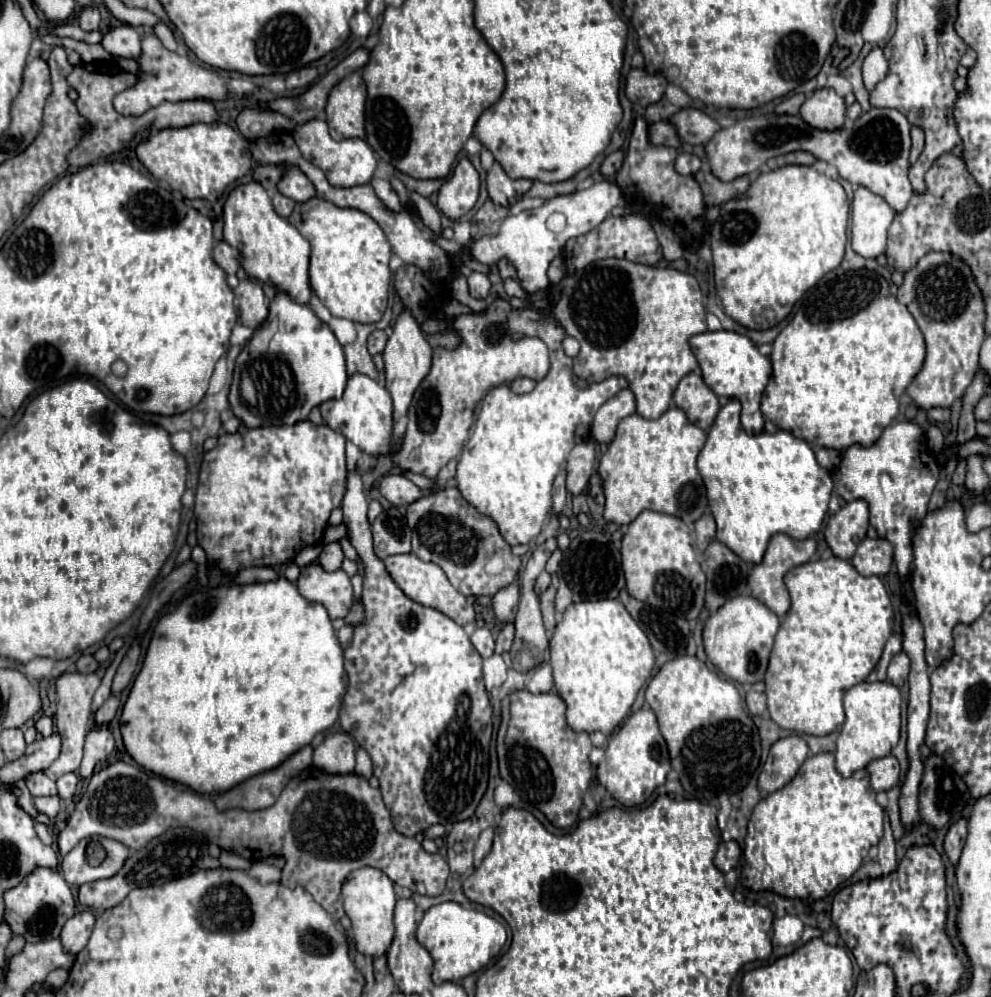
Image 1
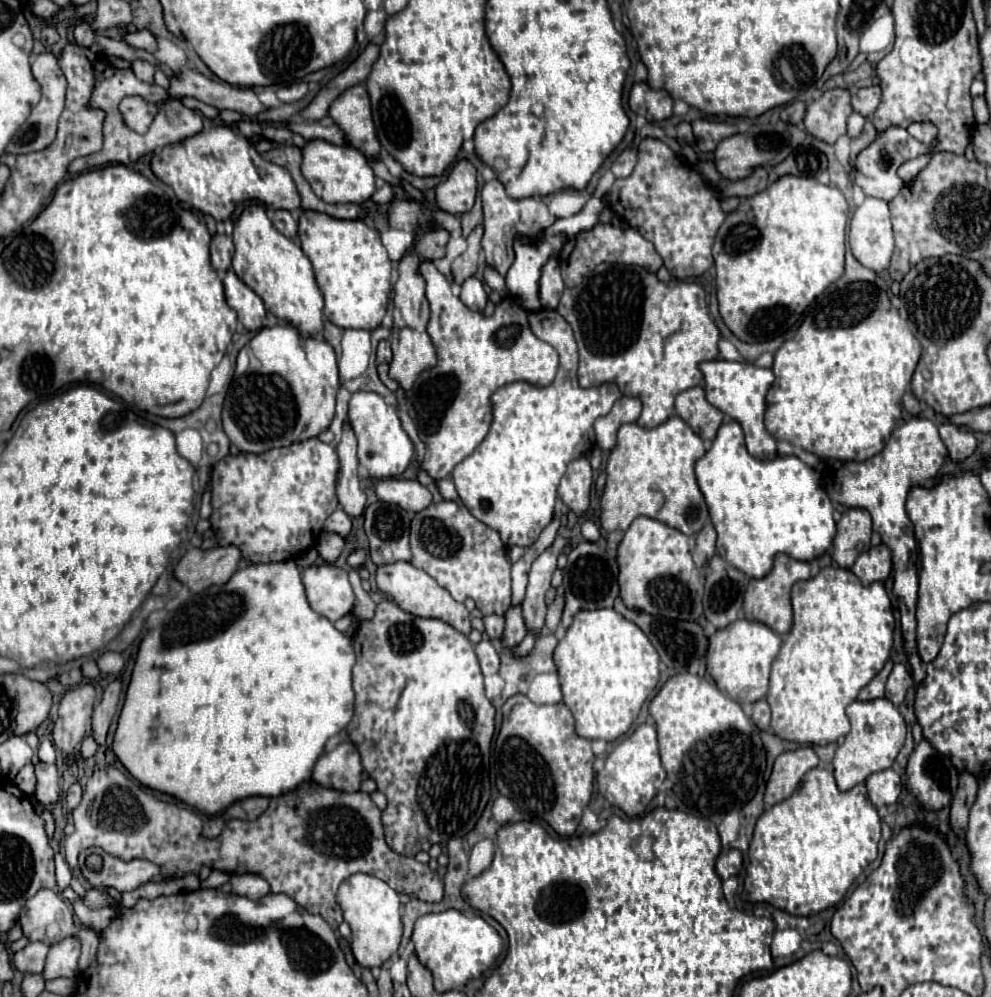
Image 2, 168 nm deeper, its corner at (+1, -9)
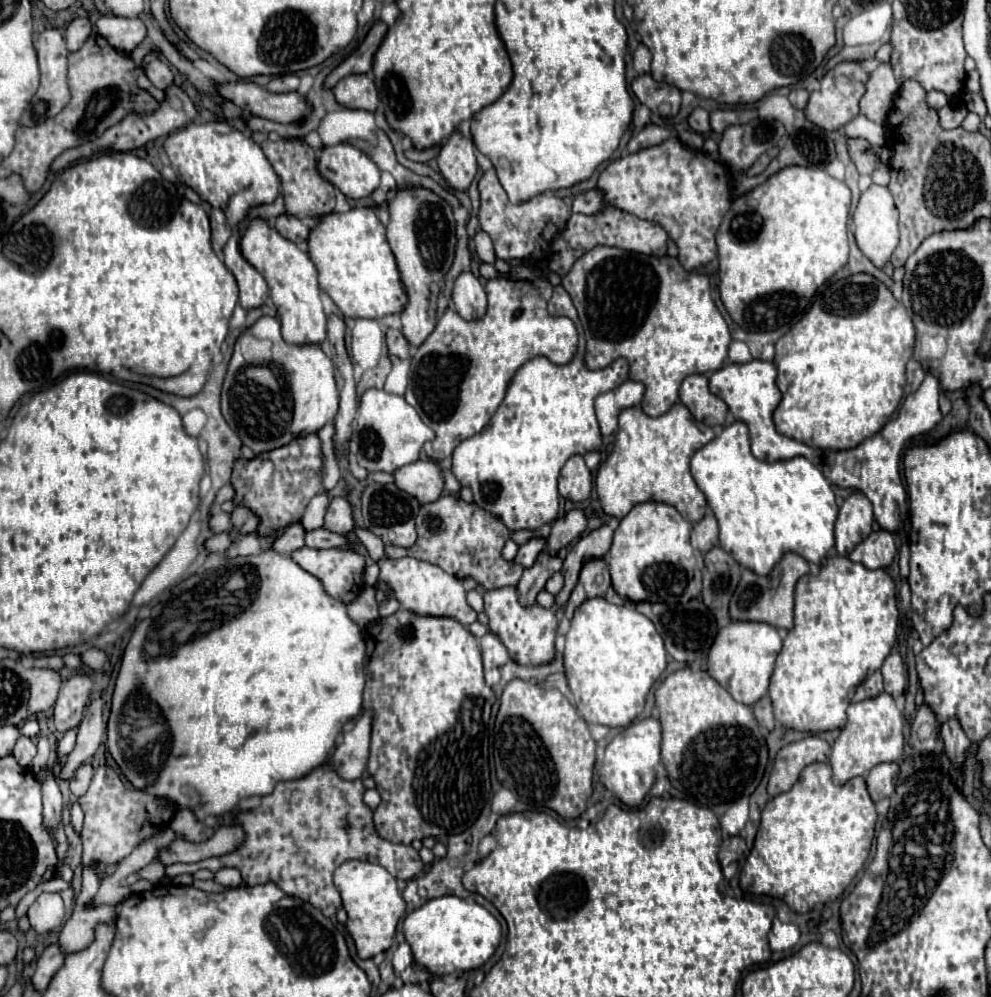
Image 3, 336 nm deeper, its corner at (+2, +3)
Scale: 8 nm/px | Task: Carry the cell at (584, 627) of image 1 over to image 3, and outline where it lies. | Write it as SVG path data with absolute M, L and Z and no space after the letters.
M603 597L583 601L571 619L571 627L565 635L563 667L569 689L575 699L575 707L587 723L599 723L607 727L627 727L645 705L645 697L653 683L661 677L667 665L667 653L663 639L655 631L655 625L629 605L613 605Z

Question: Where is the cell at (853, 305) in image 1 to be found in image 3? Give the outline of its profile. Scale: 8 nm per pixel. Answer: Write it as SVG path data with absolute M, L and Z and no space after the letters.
M857 273L839 281L827 281L825 285L821 285L813 297L813 305L807 311L807 315L797 321L777 343L775 343L775 367L777 367L777 387L781 391L781 401L773 413L773 421L779 433L797 439L809 447L815 449L853 449L859 443L863 443L867 437L873 437L875 433L879 433L883 429L883 425L891 419L891 415L895 413L895 409L899 407L899 401L903 397L903 385L905 385L905 365L913 355L913 345L915 345L915 325L911 321L911 317L907 317L907 311L903 309L903 305L899 301L895 301L895 297L891 295L891 291L873 275L867 273Z

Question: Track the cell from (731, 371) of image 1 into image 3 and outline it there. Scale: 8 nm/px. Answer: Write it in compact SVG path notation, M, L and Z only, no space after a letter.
M751 359L747 363L727 363L709 377L709 389L713 395L721 397L727 403L727 407L735 415L735 419L747 423L751 451L755 453L755 457L759 457L763 461L779 461L783 457L801 455L801 457L807 457L809 461L815 461L815 465L819 465L823 461L823 451L813 449L801 441L789 439L775 431L773 411L781 397L777 385L775 385L775 377L777 377L777 369L771 361Z

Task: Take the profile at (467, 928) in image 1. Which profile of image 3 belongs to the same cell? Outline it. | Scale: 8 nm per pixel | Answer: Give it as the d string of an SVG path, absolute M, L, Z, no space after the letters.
M455 895L431 899L405 917L403 933L413 949L415 961L433 975L449 975L453 971L469 971L481 967L497 949L501 941L499 921L475 901Z

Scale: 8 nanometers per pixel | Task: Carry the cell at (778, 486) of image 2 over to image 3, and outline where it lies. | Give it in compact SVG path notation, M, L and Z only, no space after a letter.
M735 421L723 427L721 435L717 435L711 443L701 447L691 459L691 475L699 489L705 493L709 507L713 509L719 521L719 543L721 547L739 561L739 565L767 575L775 563L781 559L785 551L793 551L801 555L809 563L821 563L827 551L833 547L833 527L837 521L837 505L835 493L823 473L809 463L805 457L793 457L785 461L761 461L749 449L747 425L743 421Z

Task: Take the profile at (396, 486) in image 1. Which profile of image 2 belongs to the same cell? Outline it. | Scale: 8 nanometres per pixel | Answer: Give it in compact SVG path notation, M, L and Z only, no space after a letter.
M384 479L374 487L378 499L420 513L432 503L432 493L418 479Z

